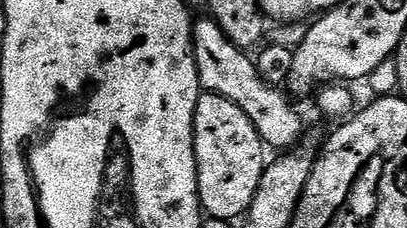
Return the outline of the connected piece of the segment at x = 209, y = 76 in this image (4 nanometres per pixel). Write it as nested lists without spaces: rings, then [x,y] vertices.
[[[197,19],[193,23],[192,49],[201,89],[205,93],[234,102],[234,106],[238,106],[238,110],[242,110],[242,114],[254,122],[254,130],[258,130],[260,139],[269,149],[288,150],[301,139],[305,129],[303,130],[304,124],[300,121],[295,106],[283,96],[285,93],[281,89],[271,88],[265,82],[262,74],[258,74],[255,59],[245,49],[234,46],[234,42],[226,38],[215,20]]]

